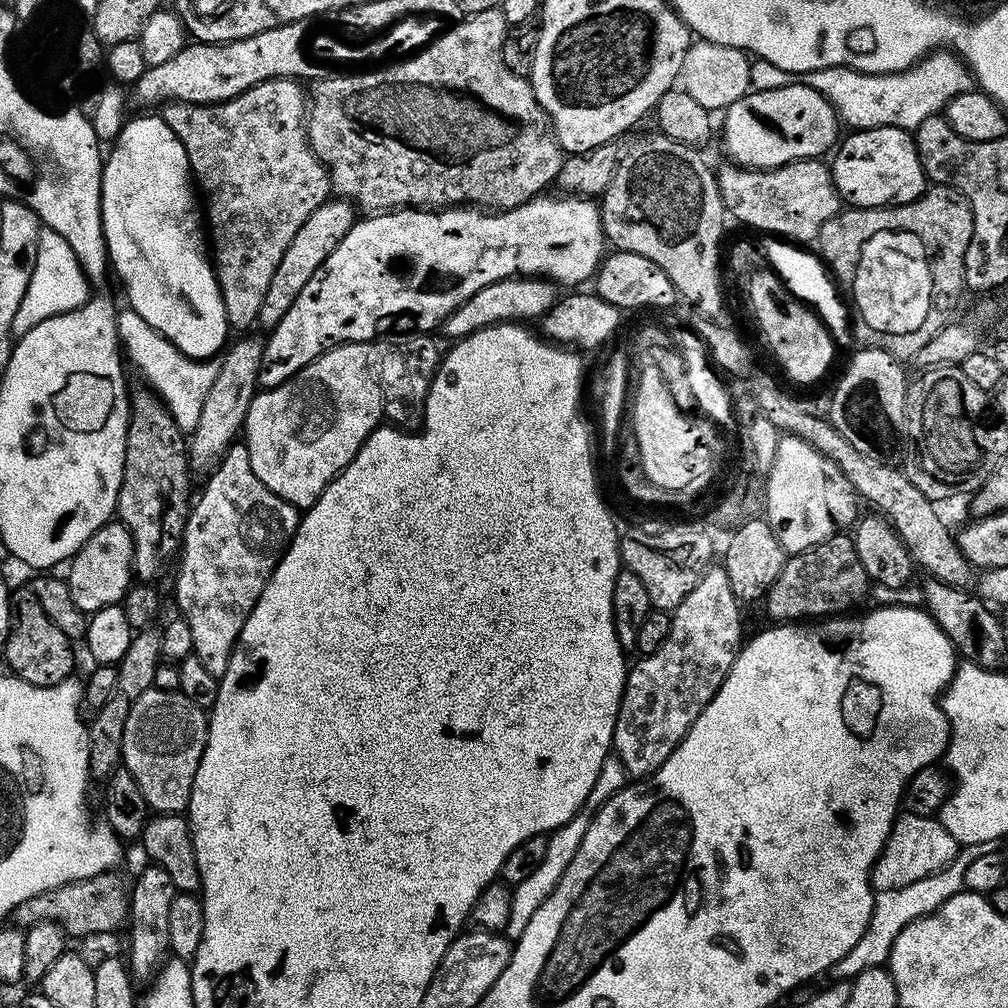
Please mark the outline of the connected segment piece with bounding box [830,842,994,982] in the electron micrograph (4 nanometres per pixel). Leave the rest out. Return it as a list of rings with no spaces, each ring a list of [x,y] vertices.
[[[993,842],[965,844],[957,851],[950,863],[942,866],[942,870],[930,874],[930,878],[921,878],[919,882],[910,882],[910,886],[902,886],[898,890],[876,892],[872,921],[866,926],[862,938],[858,938],[854,950],[850,950],[850,954],[843,956],[832,967],[831,975],[836,975],[833,977],[848,982],[858,974],[862,974],[862,970],[876,965],[887,965],[888,955],[891,954],[894,946],[894,938],[898,938],[898,934],[902,934],[902,930],[906,930],[906,926],[910,926],[910,922],[938,910],[947,900],[965,891],[964,879],[967,867],[974,863],[974,858],[978,858],[981,854],[990,854],[992,851],[994,851]]]

